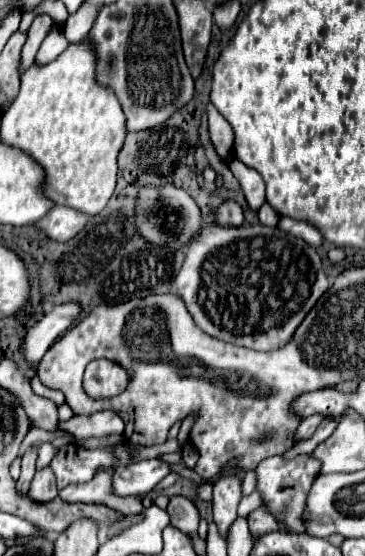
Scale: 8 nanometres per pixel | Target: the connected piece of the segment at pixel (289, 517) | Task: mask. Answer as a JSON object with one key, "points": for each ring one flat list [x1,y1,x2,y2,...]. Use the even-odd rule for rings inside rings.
{"points":[[279,455,263,459,257,469,257,489,263,495,263,503,275,513,285,519,287,531,291,533,303,533,301,531,301,507,305,507,305,495,309,493,309,487,313,479,319,475,317,471,317,459,309,459,309,455,297,455,291,461,283,461]]}

